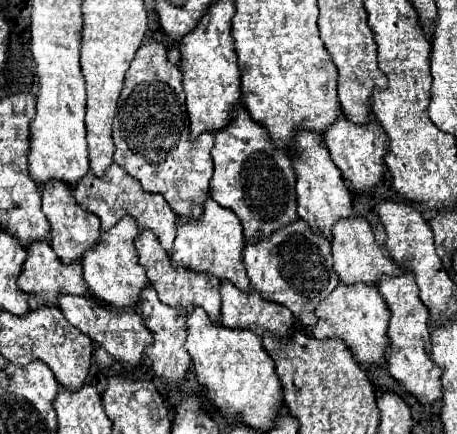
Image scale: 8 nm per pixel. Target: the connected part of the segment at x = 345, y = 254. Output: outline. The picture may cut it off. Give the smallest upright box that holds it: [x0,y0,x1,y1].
[331,215,403,283]

